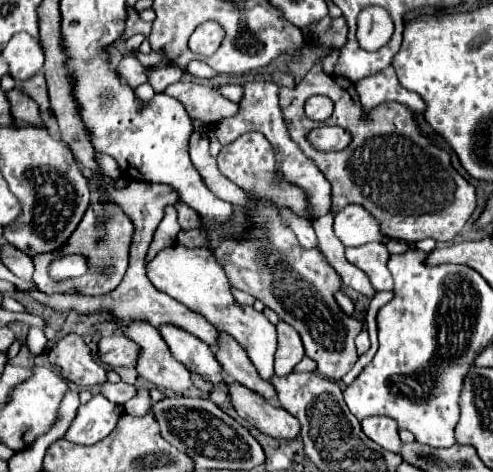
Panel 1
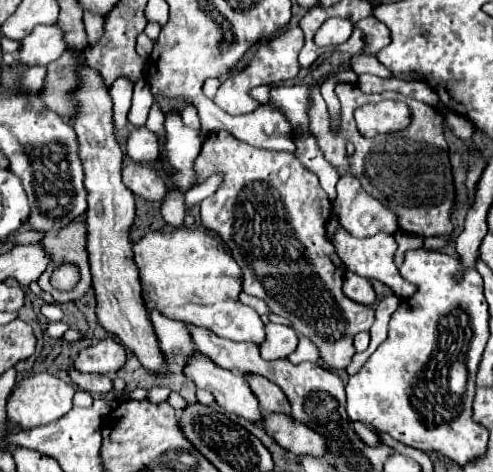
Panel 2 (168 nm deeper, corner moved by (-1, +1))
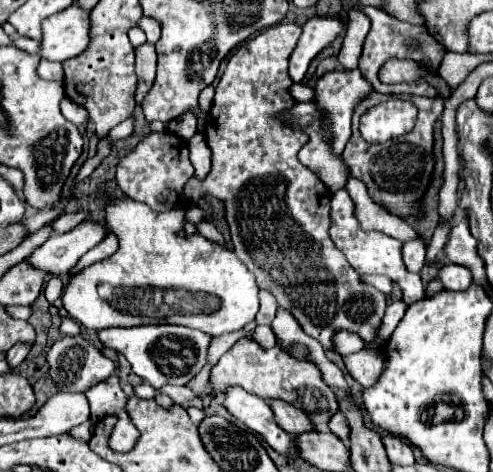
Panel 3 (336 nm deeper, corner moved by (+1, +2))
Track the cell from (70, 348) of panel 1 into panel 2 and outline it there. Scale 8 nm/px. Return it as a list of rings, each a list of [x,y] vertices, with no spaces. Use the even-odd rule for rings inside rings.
[[[70,369],[70,379],[82,389],[82,391],[88,391],[90,395],[108,395],[112,391],[112,379],[106,377],[106,375],[84,375],[84,373],[78,373],[74,369]]]

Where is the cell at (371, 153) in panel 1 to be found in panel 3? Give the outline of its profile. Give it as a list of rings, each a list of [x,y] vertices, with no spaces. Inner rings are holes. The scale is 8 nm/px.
[[[370,92],[364,100],[360,100],[356,104],[354,116],[352,116],[352,136],[346,142],[342,158],[350,166],[352,174],[366,184],[368,194],[380,206],[384,206],[386,210],[390,210],[392,214],[402,216],[402,218],[408,218],[408,216],[424,218],[422,198],[424,198],[428,184],[432,182],[432,172],[434,172],[434,124],[442,116],[444,100],[442,98],[410,96],[410,94],[402,96],[406,100],[412,100],[412,104],[418,108],[418,120],[416,120],[414,130],[408,132],[406,138],[400,138],[400,140],[392,140],[392,142],[384,142],[384,144],[368,144],[360,138],[360,132],[358,132],[360,114],[366,112],[370,106],[376,106],[378,102],[388,100],[388,98],[390,96],[386,96],[386,94]]]

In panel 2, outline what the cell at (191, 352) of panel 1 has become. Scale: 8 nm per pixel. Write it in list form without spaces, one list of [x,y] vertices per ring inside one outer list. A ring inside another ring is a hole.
[[[192,357],[184,369],[184,375],[190,377],[196,387],[208,389],[216,397],[216,403],[228,413],[252,421],[254,425],[264,421],[258,399],[242,375],[222,369],[206,357]]]

